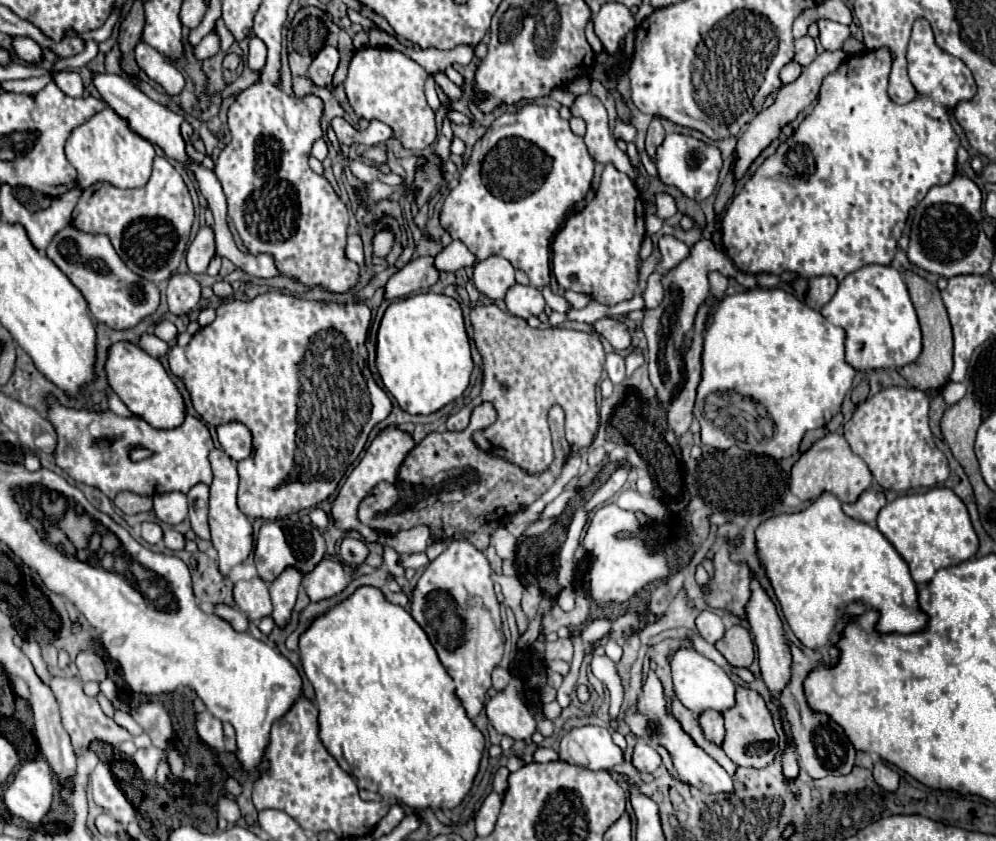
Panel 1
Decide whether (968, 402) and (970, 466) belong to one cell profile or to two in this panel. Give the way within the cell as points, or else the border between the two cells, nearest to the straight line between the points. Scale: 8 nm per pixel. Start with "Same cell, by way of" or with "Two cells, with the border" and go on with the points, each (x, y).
Same cell, by way of (964, 434)

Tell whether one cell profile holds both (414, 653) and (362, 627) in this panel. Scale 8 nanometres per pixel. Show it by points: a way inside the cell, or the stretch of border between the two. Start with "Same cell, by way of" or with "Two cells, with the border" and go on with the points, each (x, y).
Same cell, by way of (387, 647)

